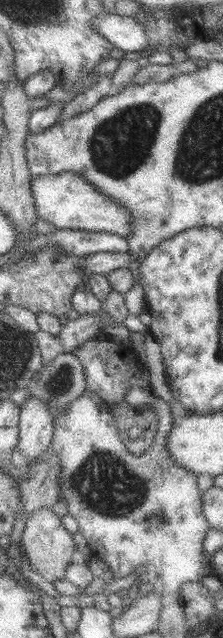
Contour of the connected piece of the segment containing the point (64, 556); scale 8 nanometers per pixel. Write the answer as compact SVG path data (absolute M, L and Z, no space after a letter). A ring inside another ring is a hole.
M51 507L37 510L27 518L25 531L22 534L22 546L33 570L53 583L66 578L65 573L69 565L78 558L73 533L65 527L61 518L62 516L57 516Z

